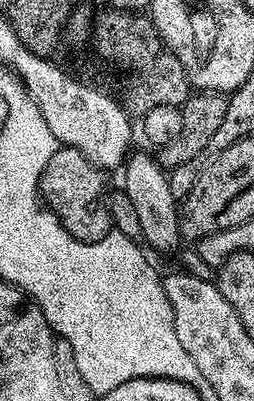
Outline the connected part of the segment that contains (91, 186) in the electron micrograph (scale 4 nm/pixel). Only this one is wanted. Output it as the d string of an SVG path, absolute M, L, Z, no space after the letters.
M59 147L51 155L51 163L43 171L39 196L46 209L56 215L59 223L81 242L98 242L114 232L110 198L105 198L103 170L91 163L78 149Z

